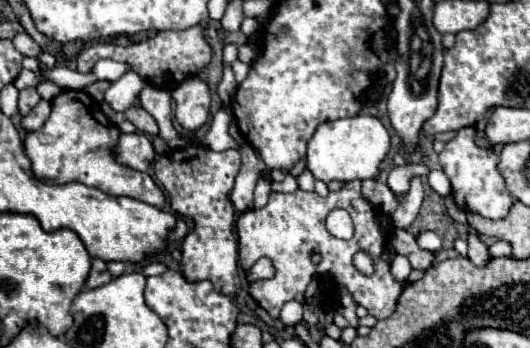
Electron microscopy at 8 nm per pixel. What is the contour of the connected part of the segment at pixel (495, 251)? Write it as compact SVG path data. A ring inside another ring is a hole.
M497 240L489 246L489 258L501 258L501 256L509 256L511 254L511 246L503 240Z

